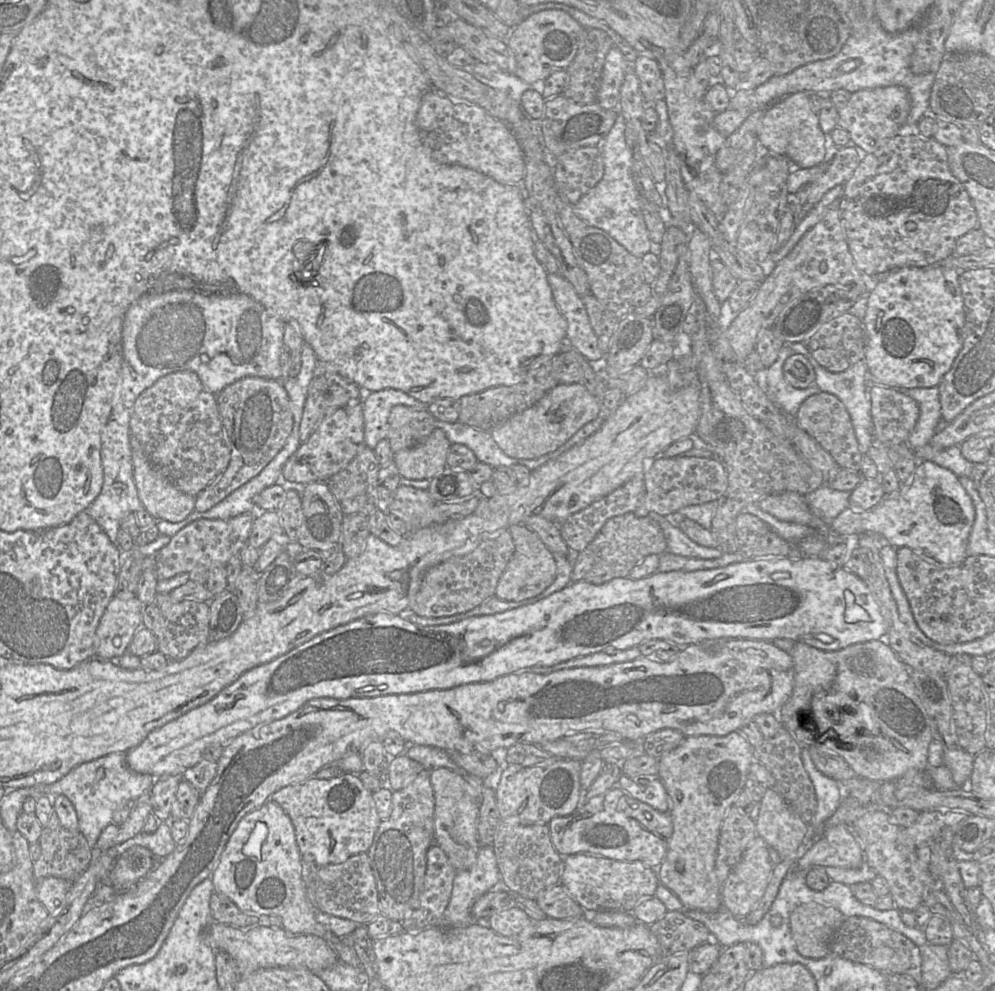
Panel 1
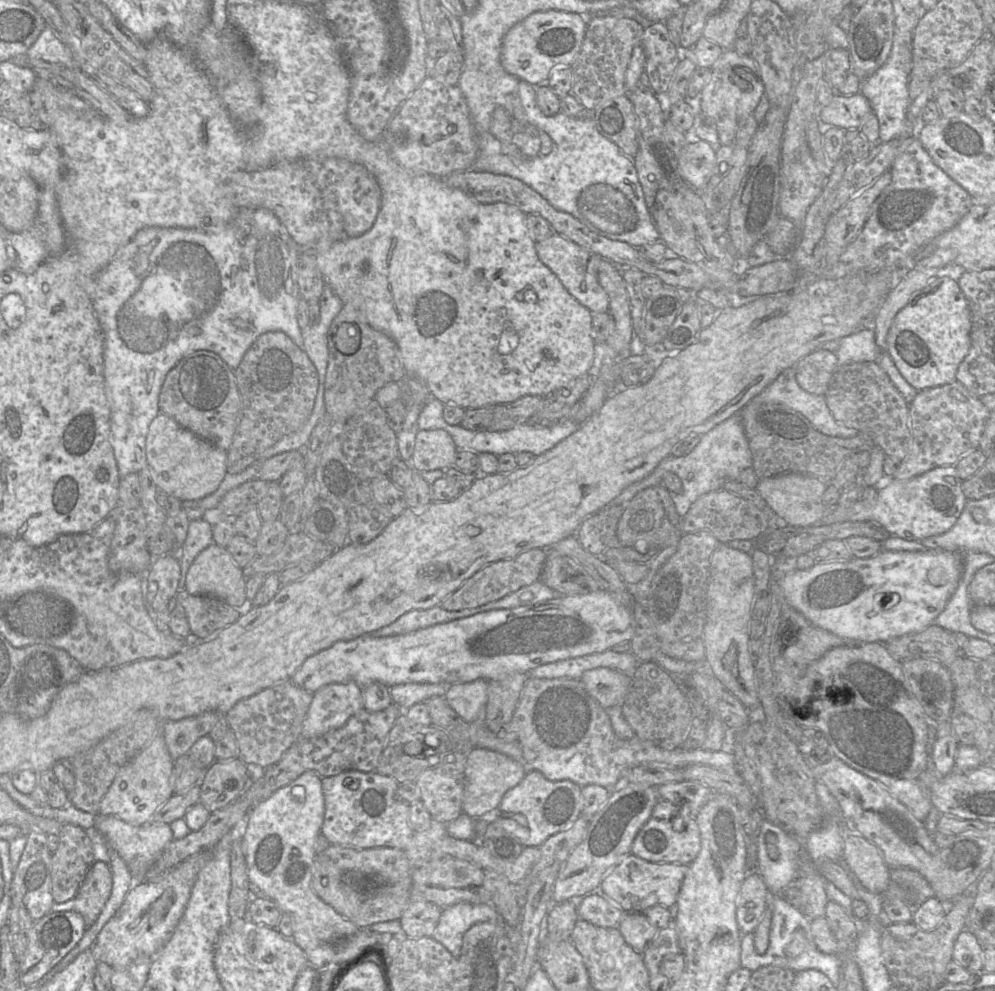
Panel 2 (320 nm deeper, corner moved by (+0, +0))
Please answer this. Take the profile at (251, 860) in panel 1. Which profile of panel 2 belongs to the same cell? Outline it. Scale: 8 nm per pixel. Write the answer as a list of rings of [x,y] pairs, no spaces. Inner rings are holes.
[[[309,770],[288,785],[276,790],[269,798],[252,809],[241,839],[251,897],[255,894],[263,895],[272,900],[282,913],[289,913],[292,916],[291,938],[305,952],[308,964],[314,968],[337,965],[330,964],[334,959],[334,945],[343,938],[355,935],[360,929],[322,901],[311,886],[312,865],[316,855],[314,844],[320,834],[325,811],[321,779],[322,777],[315,771]]]

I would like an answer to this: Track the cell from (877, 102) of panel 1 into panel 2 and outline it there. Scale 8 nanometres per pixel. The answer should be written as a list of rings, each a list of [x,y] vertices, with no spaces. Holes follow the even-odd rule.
[[[860,92],[851,96],[834,93],[826,105],[819,107],[819,119],[842,129],[859,129],[872,112],[870,102]]]

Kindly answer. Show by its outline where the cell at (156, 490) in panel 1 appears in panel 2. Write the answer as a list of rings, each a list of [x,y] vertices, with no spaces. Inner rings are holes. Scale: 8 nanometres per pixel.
[[[163,413],[156,415],[149,425],[146,458],[157,488],[181,501],[198,501],[214,493],[227,474],[227,451],[203,440]]]

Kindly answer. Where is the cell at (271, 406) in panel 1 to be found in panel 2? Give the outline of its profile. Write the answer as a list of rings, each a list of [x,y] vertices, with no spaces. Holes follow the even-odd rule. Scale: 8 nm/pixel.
[[[281,331],[260,335],[234,370],[242,414],[227,452],[227,473],[237,474],[283,437],[298,431],[310,417],[319,386],[317,369],[303,349]]]

